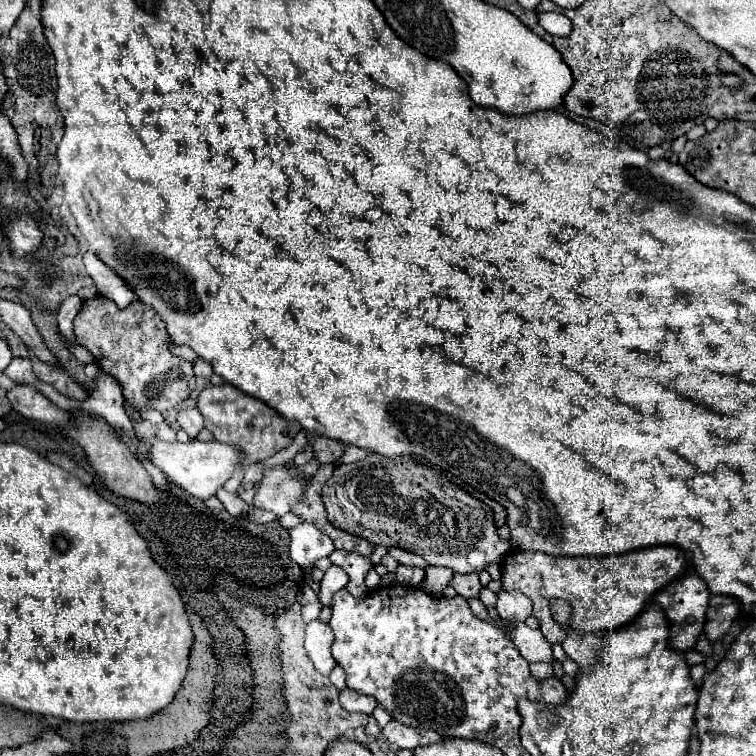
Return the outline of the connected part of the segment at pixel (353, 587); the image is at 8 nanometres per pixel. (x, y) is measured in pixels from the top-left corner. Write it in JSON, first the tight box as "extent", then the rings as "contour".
{"extent":[329,551,371,597],"contour":[[[333,551],[329,555],[331,563],[345,569],[349,577],[345,589],[351,593],[351,595],[357,595],[357,597],[365,596],[367,593],[367,587],[365,587],[365,575],[367,571],[371,569],[371,561],[361,557],[359,553],[351,553],[351,551]]]}

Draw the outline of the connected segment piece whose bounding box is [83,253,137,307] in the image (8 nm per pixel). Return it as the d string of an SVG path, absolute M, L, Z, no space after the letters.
M85 253L83 257L85 269L91 275L91 279L95 281L95 287L101 295L109 297L111 301L115 301L119 307L127 307L131 301L135 301L135 293L123 283L121 277L117 277L117 273L113 273L101 259L97 259L93 253Z

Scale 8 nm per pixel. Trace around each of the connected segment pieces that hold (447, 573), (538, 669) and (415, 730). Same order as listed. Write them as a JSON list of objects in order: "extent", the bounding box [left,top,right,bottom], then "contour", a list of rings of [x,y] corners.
[{"extent":[421,567,453,595],"contour":[[[427,567],[425,579],[421,581],[421,589],[425,593],[439,595],[451,583],[451,577],[453,577],[453,571],[447,569],[447,567]]]},{"extent":[529,663,553,679],"contour":[[[531,663],[529,669],[535,679],[549,679],[553,675],[553,667],[549,663]]]},{"extent":[383,721,441,749],"contour":[[[389,721],[383,727],[383,735],[389,743],[401,747],[401,749],[415,749],[423,745],[431,745],[441,741],[441,737],[433,729],[423,729],[423,727],[411,727],[401,721]]]}]

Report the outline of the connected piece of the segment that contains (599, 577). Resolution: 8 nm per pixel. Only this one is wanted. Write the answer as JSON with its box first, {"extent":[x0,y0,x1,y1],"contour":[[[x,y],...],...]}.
{"extent":[503,545,687,643],"contour":[[[659,545],[659,547],[647,547],[639,551],[629,551],[615,557],[553,557],[539,551],[511,551],[503,559],[503,589],[505,591],[521,591],[533,601],[533,617],[539,621],[539,631],[545,635],[549,643],[557,643],[565,639],[565,631],[553,621],[549,601],[551,599],[565,599],[573,607],[571,615],[571,627],[579,629],[583,633],[599,633],[599,631],[611,631],[617,627],[627,625],[635,615],[639,615],[645,607],[645,603],[671,579],[679,577],[687,569],[687,555],[683,549],[673,545]]]}

